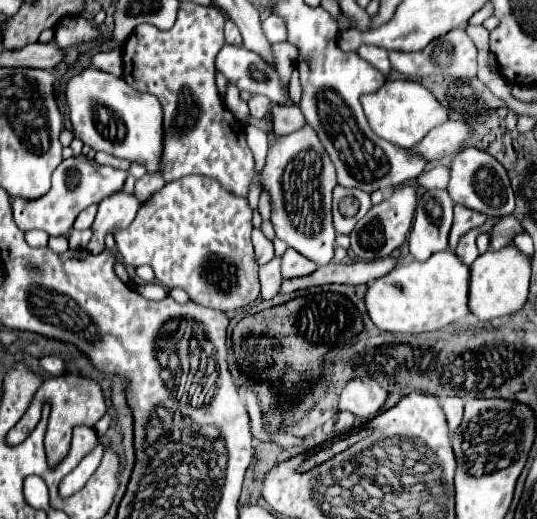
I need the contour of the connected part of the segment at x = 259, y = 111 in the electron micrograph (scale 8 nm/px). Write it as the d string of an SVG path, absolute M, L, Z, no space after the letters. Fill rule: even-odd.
M255 95L255 97L251 97L251 101L249 101L249 111L251 111L251 115L253 115L255 119L263 119L263 117L269 113L269 107L271 107L271 101L269 101L267 97Z

